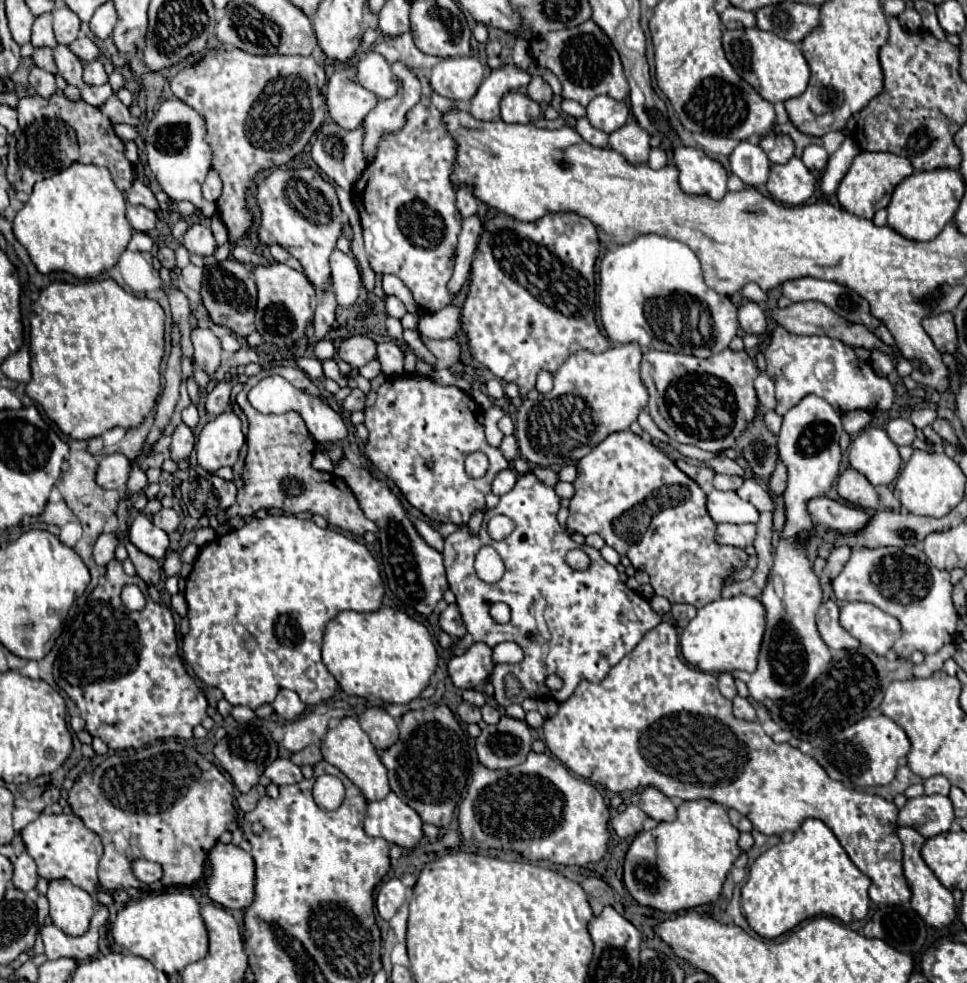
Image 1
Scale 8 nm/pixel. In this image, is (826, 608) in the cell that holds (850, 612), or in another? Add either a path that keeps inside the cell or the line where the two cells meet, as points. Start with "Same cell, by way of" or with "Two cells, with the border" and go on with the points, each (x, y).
Two cells, with the border (840, 605), (840, 624), (843, 626), (843, 629), (845, 629), (845, 631), (848, 631), (853, 637), (855, 637), (855, 639), (859, 640), (860, 646)

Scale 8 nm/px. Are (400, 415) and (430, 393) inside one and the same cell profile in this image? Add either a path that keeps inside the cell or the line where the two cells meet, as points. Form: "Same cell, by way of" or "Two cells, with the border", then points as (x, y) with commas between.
Same cell, by way of (400, 420), (421, 411)

